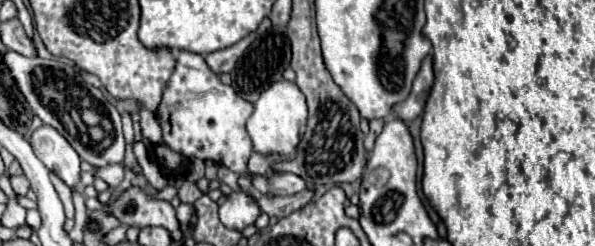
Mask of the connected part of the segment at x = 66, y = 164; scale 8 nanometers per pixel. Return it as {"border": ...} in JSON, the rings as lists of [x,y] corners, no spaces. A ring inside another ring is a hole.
{"border":[[[44,124],[32,132],[30,144],[34,148],[34,154],[44,162],[48,170],[56,172],[70,188],[78,184],[80,156],[58,130]]]}

